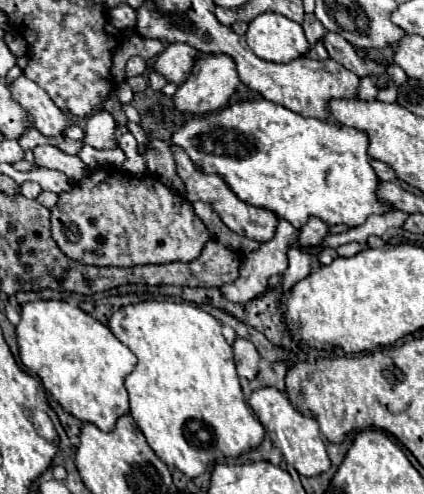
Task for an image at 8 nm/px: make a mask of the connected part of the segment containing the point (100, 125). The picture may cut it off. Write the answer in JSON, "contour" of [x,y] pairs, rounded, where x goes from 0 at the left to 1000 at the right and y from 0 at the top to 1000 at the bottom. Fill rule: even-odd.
{"contour":[[[248,223],[224,227],[219,235],[205,239],[200,251],[200,275],[196,275],[196,291],[210,291],[219,300],[271,300],[271,247],[267,235]]]}

